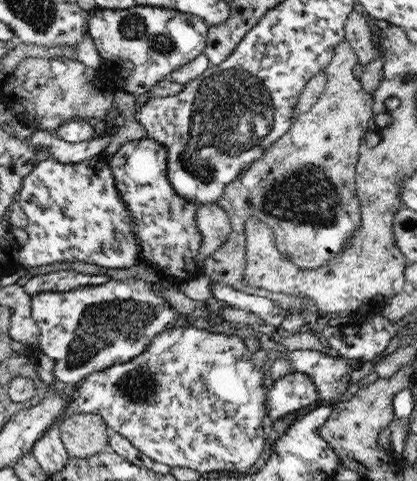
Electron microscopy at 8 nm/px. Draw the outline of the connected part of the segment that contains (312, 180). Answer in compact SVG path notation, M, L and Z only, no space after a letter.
M343 39L333 60L323 70L328 76L328 84L317 103L307 112L297 114L289 132L275 141L259 161L226 186L216 203L230 216L231 233L227 241L204 260L201 272L207 274L211 281L221 282L241 293L241 274L246 270L247 219L258 218L266 222L278 240L282 255L302 269L315 270L325 266L355 238L362 220L361 200L357 193L357 164L363 139L369 132L374 105L373 95L363 89L359 77L353 73L358 63L358 55L351 43Z

